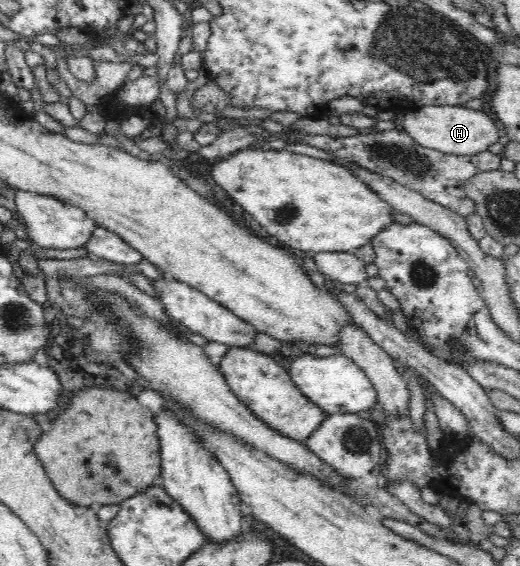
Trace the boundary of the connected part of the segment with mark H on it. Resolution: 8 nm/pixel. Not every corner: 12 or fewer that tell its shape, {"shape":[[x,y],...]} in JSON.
{"shape":[[462,106],[405,111],[420,145],[474,155],[498,141],[484,111]]}

